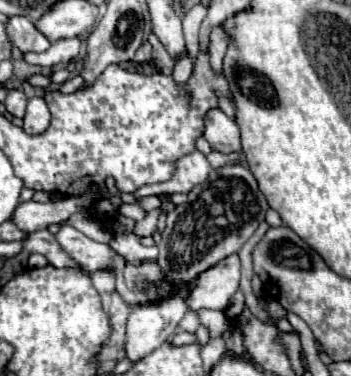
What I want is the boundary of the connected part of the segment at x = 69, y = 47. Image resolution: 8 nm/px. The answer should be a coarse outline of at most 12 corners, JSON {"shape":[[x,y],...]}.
{"shape":[[81,38],[57,40],[41,54],[25,54],[25,62],[55,66],[73,60]]}

